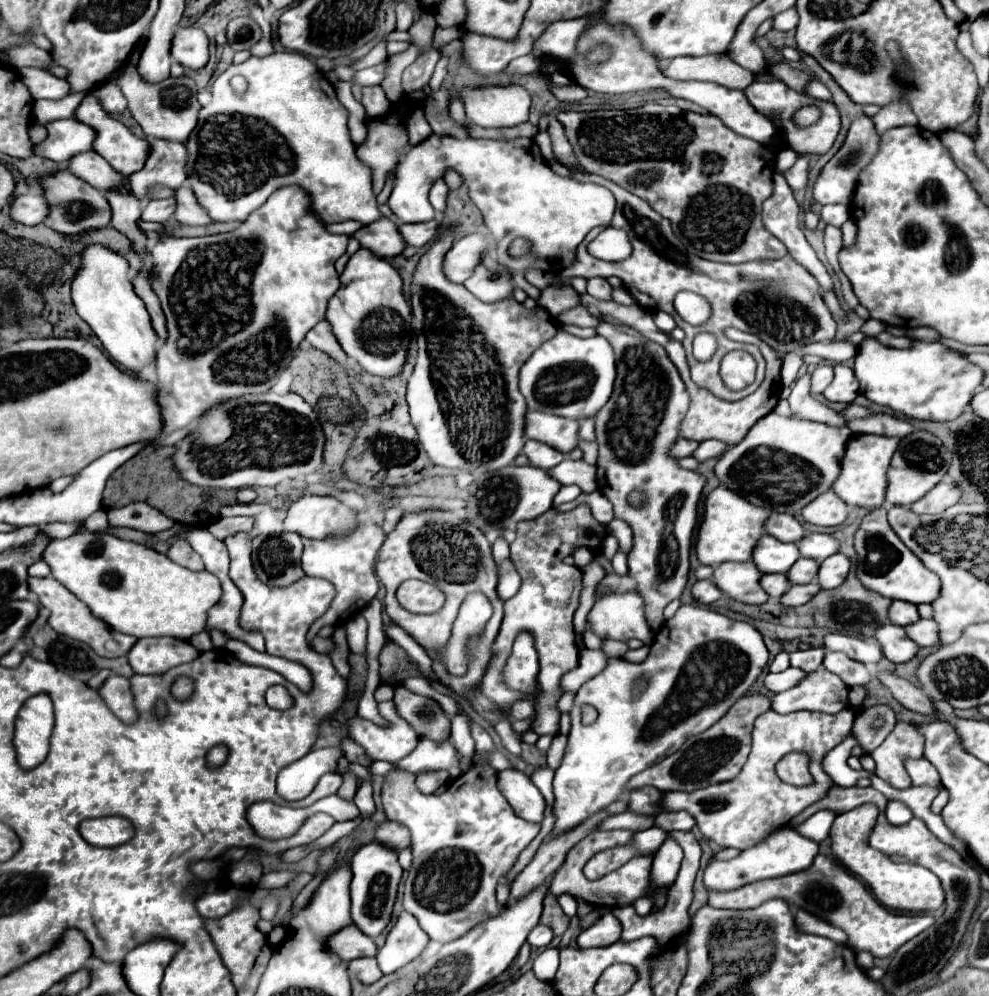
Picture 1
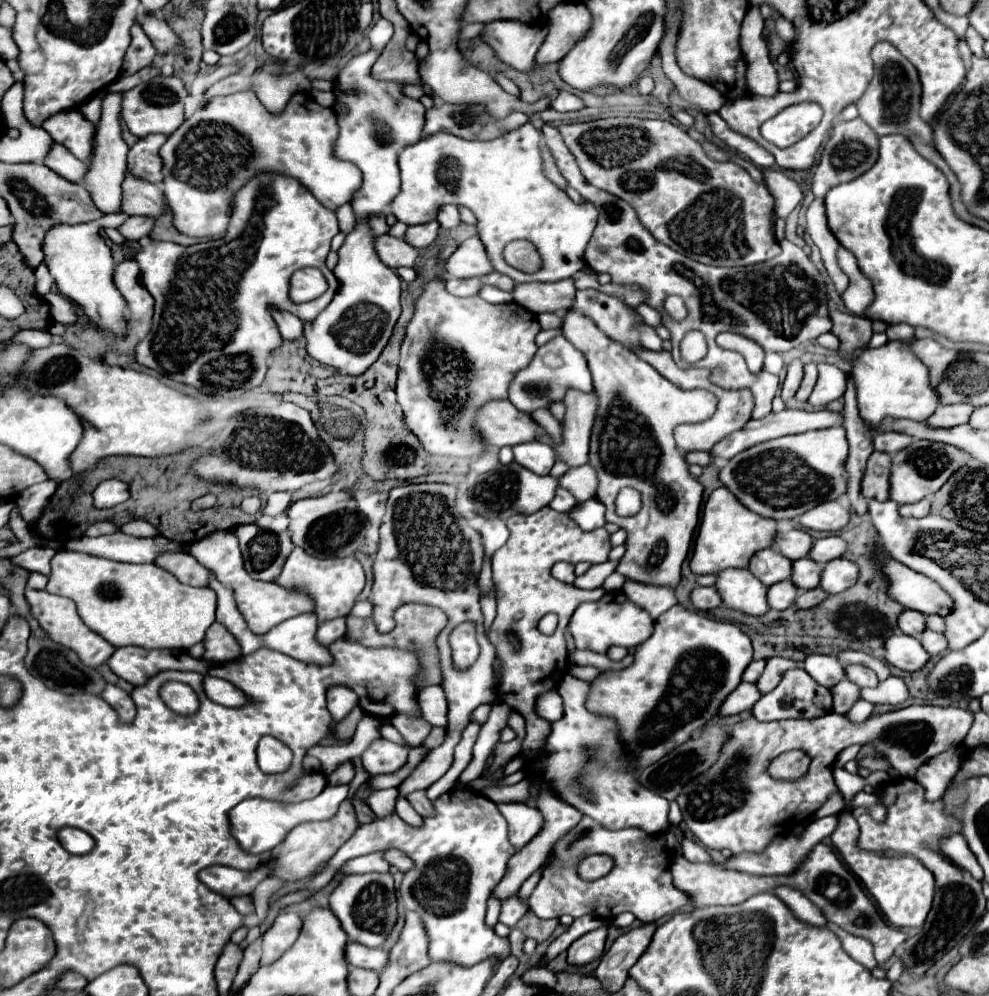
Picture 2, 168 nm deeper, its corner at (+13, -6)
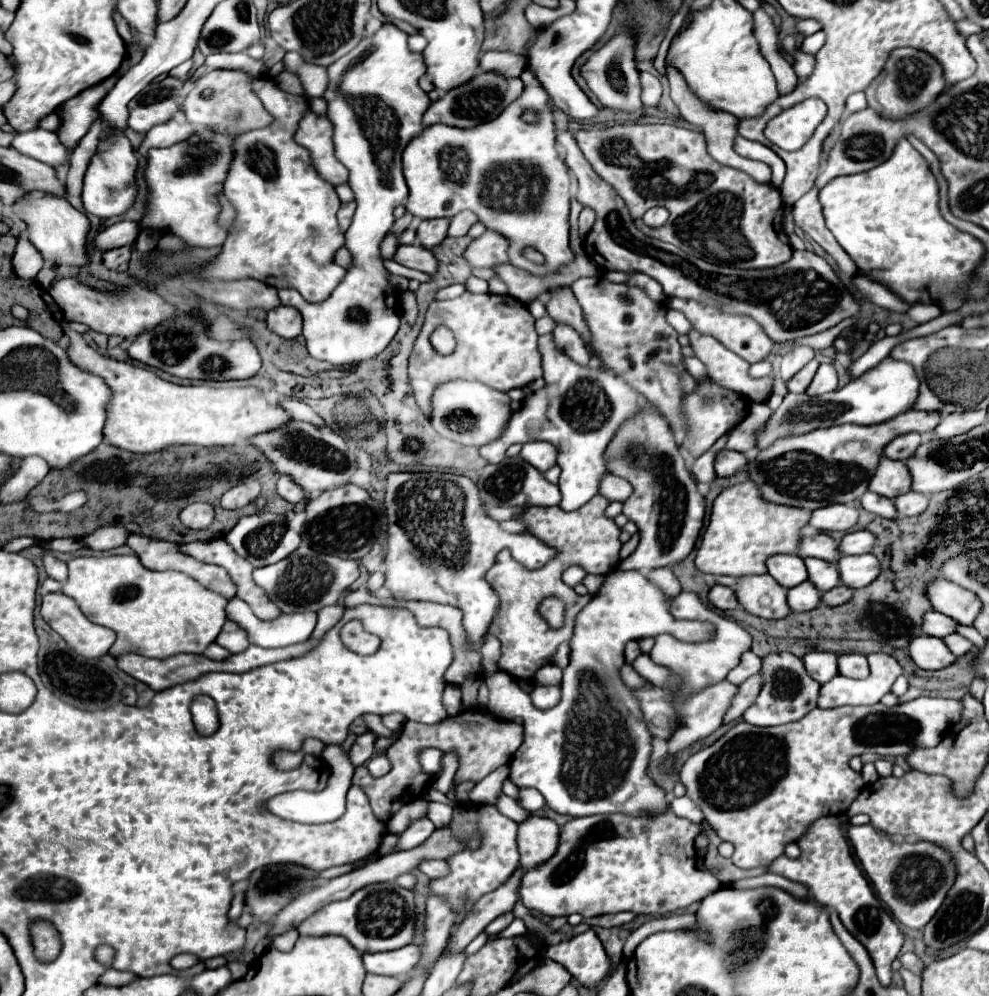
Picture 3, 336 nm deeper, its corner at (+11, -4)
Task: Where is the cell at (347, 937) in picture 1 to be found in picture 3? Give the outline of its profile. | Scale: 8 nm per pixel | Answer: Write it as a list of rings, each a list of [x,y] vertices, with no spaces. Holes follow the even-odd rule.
[[[408,944],[398,950],[390,952],[374,952],[374,954],[362,954],[364,968],[374,974],[384,976],[406,976],[420,960],[420,952],[416,944]]]

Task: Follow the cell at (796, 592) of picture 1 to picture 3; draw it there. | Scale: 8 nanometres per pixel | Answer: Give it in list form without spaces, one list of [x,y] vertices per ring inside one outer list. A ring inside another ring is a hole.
[[[838,586],[838,588],[832,588],[828,592],[822,592],[822,604],[826,606],[838,606],[838,604],[844,604],[846,600],[850,600],[852,596],[852,588],[846,588],[846,586]]]

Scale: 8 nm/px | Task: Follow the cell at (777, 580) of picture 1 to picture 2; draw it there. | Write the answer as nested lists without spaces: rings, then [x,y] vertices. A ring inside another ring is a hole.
[[[784,580],[784,582],[772,584],[768,588],[768,602],[774,610],[786,610],[786,608],[794,606],[798,594],[800,594],[798,588],[790,580]]]

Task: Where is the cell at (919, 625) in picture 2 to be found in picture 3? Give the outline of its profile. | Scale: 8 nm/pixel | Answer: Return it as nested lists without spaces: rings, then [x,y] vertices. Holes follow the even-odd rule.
[[[928,610],[924,616],[922,616],[922,632],[928,634],[928,636],[948,636],[950,632],[954,632],[956,628],[956,622],[936,610]]]

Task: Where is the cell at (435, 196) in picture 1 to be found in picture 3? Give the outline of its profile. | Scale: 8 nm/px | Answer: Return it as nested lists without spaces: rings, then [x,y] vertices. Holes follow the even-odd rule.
[[[462,210],[456,216],[450,218],[450,228],[448,228],[448,236],[462,236],[470,230],[470,226],[476,222],[476,214],[470,210]]]

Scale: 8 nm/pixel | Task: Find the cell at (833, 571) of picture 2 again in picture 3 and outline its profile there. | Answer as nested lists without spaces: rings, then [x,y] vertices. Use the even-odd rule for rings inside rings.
[[[872,554],[842,556],[838,560],[840,582],[848,588],[864,588],[878,576],[878,560]]]

